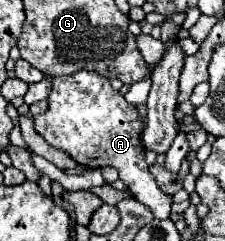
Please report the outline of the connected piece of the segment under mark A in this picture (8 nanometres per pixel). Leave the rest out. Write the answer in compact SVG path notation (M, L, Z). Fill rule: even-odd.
M80 71L68 77L54 77L52 83L48 109L34 117L36 133L54 149L68 153L82 167L114 167L136 201L146 205L156 219L168 219L172 197L162 193L144 161L144 123L138 109L120 91L112 89L110 81L100 73Z

